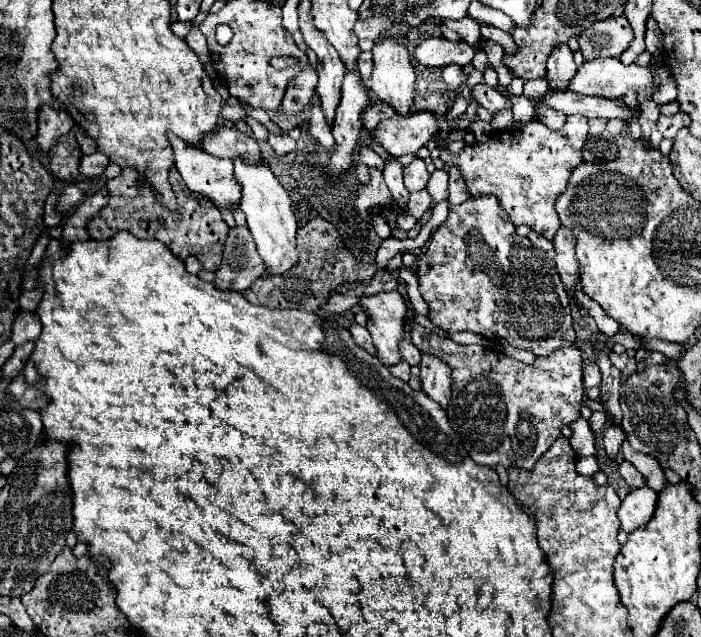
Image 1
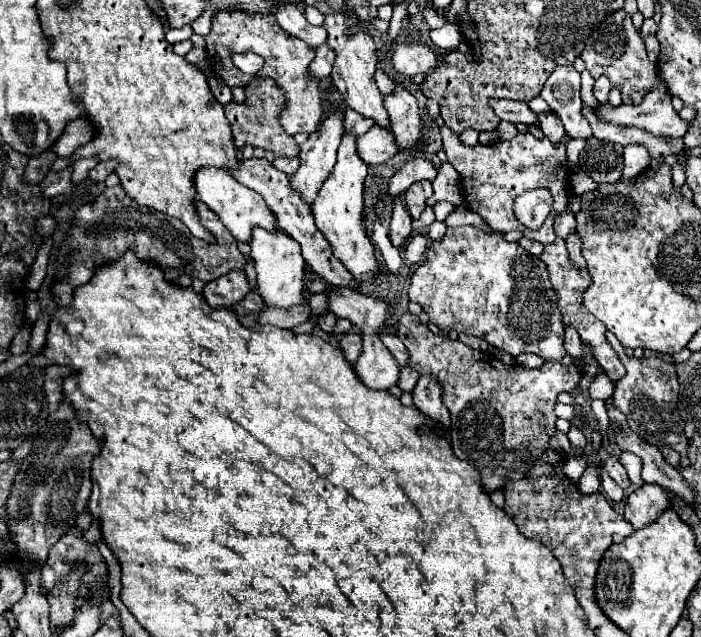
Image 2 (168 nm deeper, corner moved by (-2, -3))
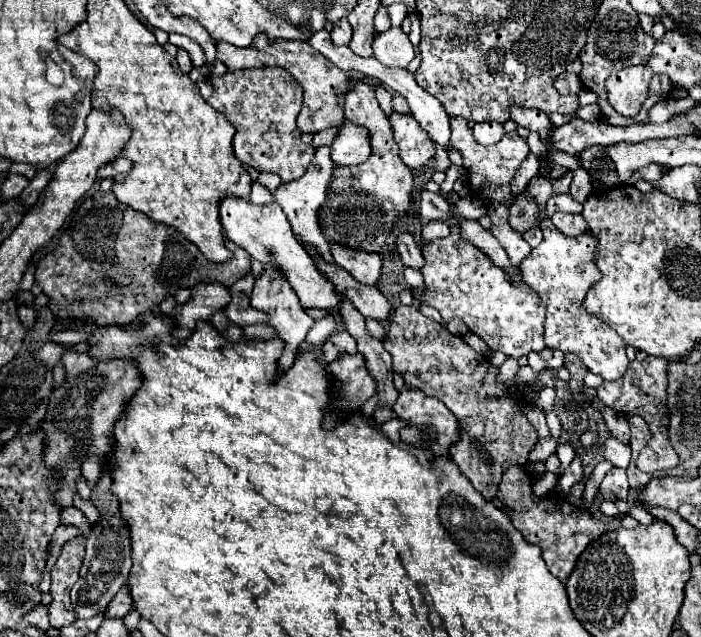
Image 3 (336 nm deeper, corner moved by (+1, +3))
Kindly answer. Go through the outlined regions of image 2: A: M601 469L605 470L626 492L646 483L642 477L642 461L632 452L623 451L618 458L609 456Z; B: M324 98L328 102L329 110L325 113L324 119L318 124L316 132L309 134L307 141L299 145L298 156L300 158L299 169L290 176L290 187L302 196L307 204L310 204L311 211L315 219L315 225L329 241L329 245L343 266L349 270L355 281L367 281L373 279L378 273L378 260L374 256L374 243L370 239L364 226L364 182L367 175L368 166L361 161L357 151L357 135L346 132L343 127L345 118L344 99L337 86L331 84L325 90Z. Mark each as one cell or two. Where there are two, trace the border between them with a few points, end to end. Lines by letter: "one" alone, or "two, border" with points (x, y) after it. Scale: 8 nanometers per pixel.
A: two, border (618, 457), (618, 461), (624, 468), (633, 487)
B: two, border (344, 132), (329, 175), (310, 204)

